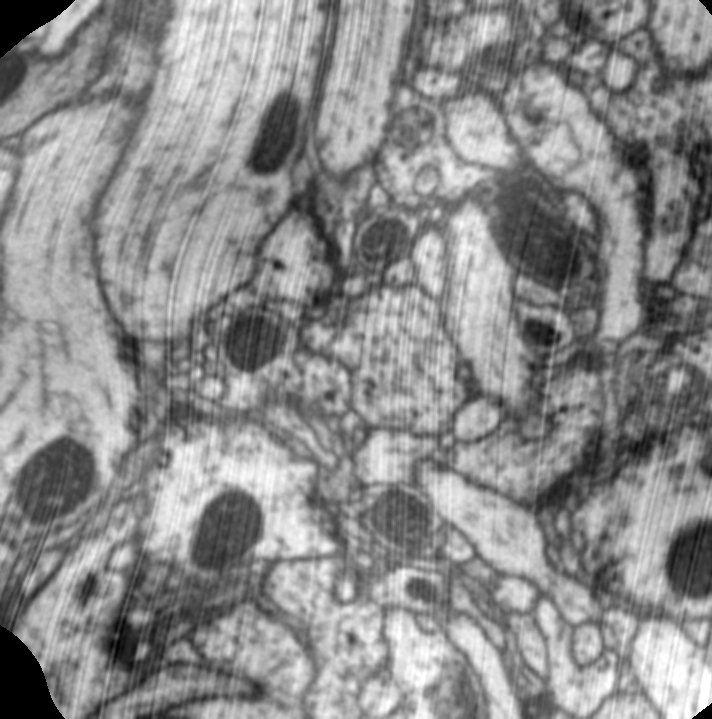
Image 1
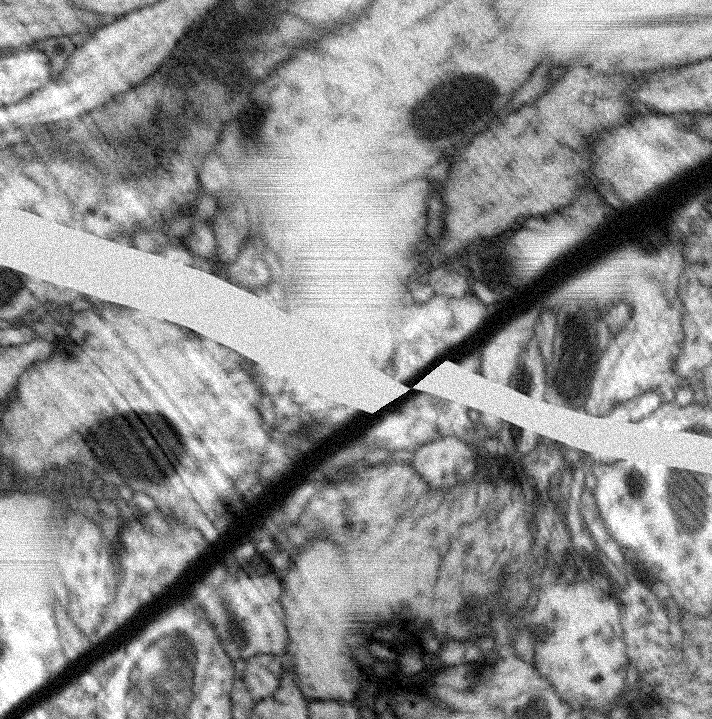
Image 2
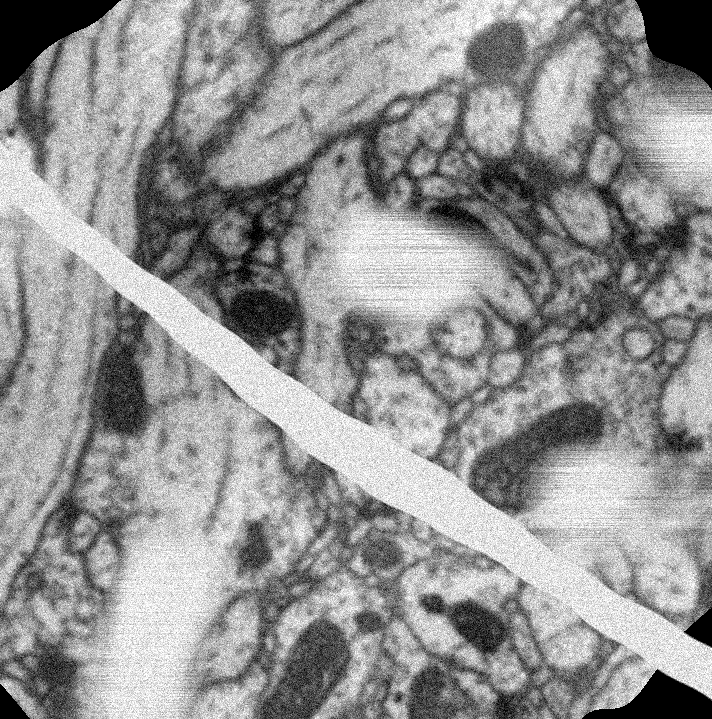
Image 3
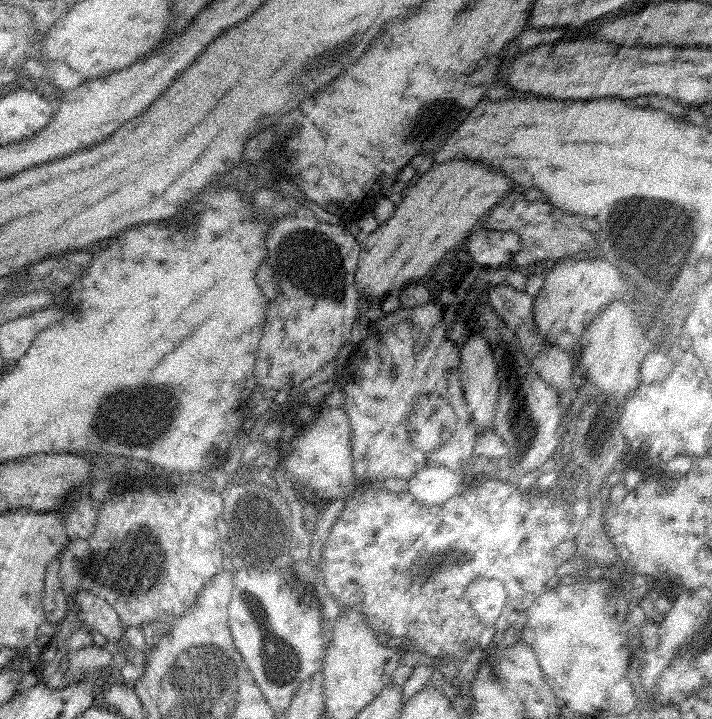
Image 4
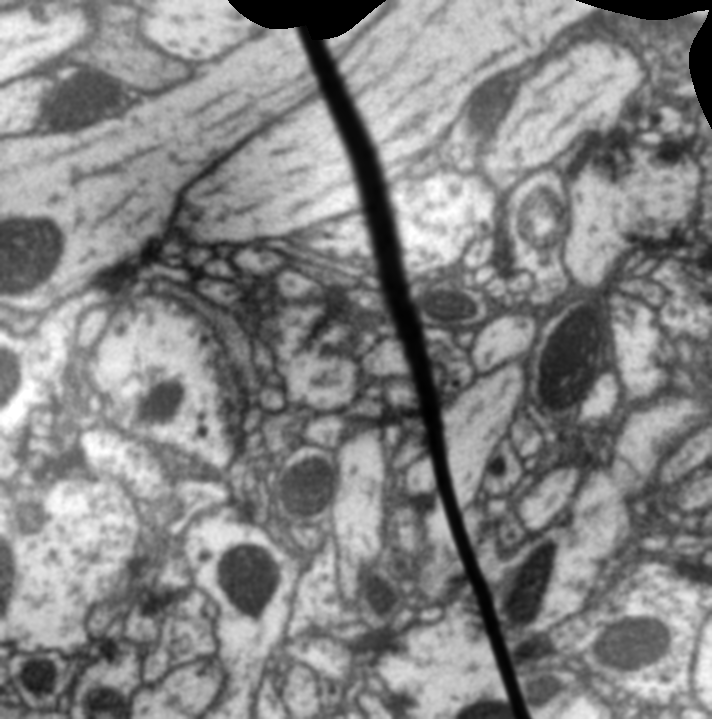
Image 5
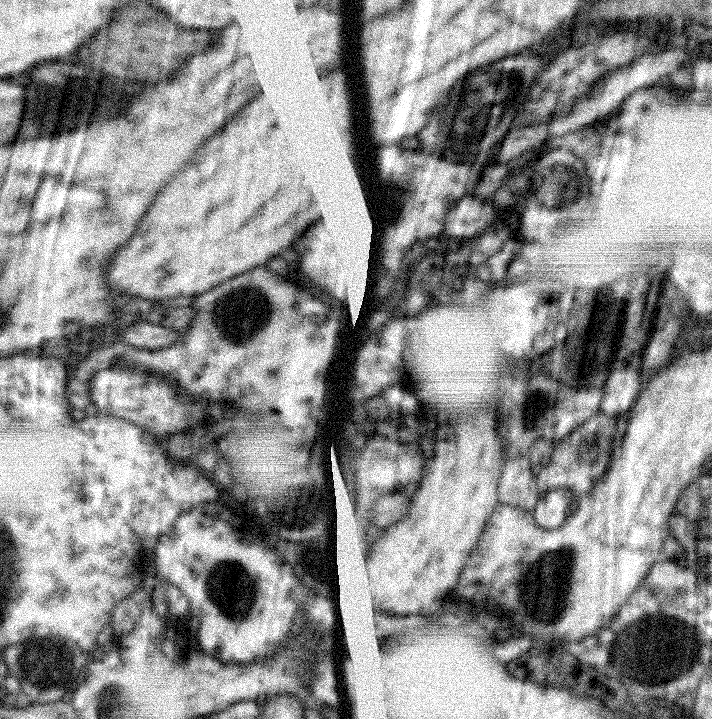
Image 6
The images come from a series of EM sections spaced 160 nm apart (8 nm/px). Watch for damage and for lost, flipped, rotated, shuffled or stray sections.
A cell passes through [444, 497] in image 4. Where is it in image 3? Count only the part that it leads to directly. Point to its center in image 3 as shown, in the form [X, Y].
[507, 367]

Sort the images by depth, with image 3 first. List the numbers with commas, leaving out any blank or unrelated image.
3, 4, 2, 1, 5, 6

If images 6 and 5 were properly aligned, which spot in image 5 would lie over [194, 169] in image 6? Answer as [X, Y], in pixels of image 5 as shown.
[207, 168]

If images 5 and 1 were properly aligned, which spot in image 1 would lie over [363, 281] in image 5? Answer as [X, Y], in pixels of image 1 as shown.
[284, 338]

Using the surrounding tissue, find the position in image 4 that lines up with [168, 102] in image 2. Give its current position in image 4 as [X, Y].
[169, 136]

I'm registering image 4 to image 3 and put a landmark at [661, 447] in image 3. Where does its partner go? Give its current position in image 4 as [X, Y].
[508, 630]

